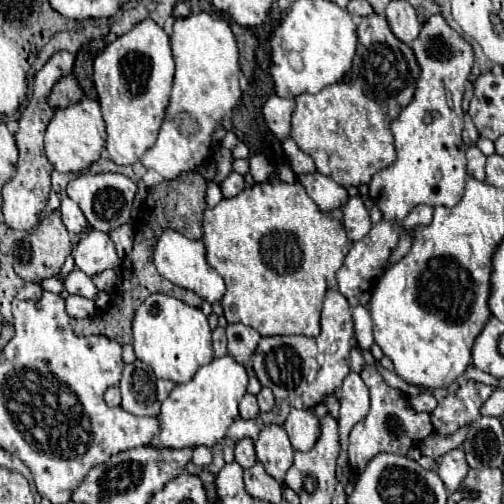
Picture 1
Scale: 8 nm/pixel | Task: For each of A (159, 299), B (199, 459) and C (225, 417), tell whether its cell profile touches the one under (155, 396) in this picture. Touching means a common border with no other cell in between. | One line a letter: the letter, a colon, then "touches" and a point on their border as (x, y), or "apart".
A: touches (153, 372)
B: apart
C: touches (165, 398)

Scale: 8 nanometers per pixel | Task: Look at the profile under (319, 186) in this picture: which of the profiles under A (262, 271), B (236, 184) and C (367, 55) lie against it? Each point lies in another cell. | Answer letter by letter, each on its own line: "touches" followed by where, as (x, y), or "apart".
A: touches (314, 199)
B: apart
C: touches (331, 178)

